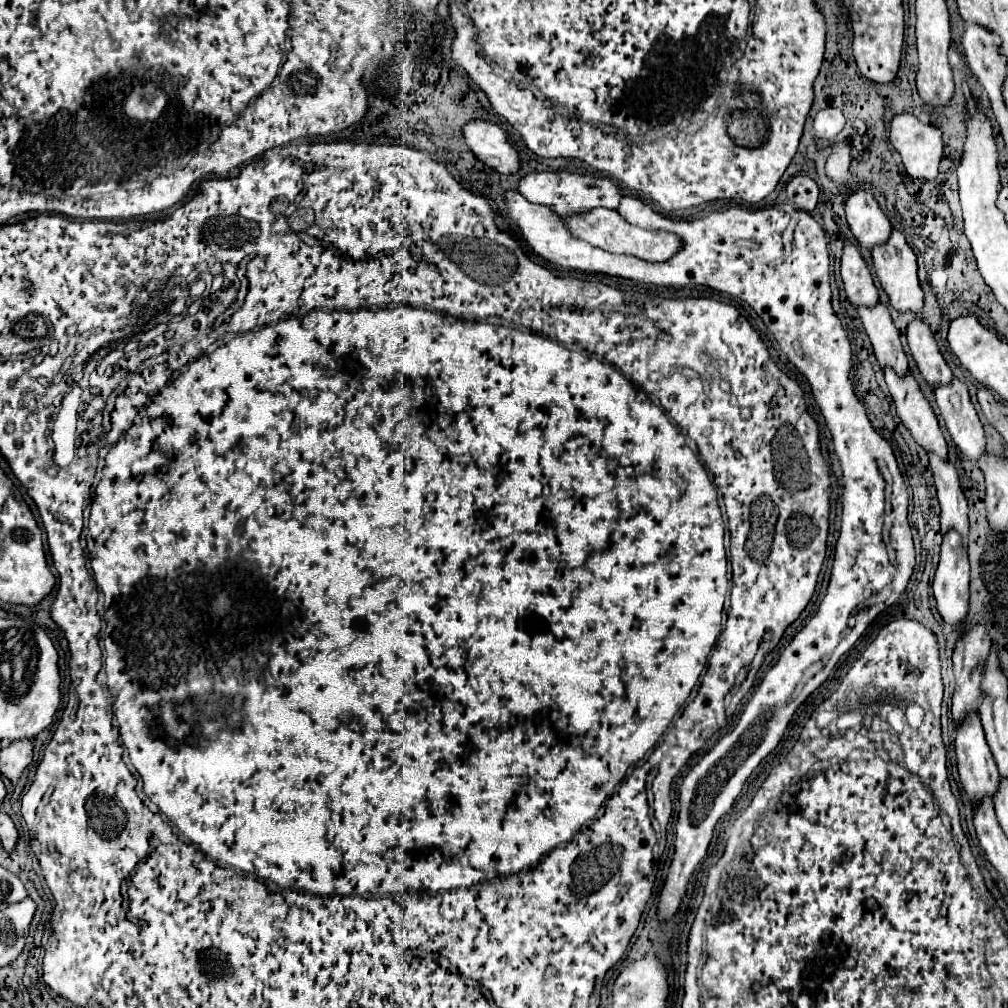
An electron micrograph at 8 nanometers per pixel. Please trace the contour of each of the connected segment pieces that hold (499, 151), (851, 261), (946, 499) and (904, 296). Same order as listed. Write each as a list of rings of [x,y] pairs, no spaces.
[[[483,119],[467,121],[463,125],[463,137],[475,157],[487,167],[499,173],[515,173],[519,169],[519,157],[497,123]]]
[[[845,243],[841,257],[841,281],[847,293],[847,299],[855,309],[873,307],[879,301],[877,289],[873,285],[871,271],[863,261],[859,249],[851,243]]]
[[[929,455],[931,471],[937,487],[937,497],[941,505],[941,533],[949,533],[949,529],[961,533],[965,547],[969,541],[969,519],[967,519],[967,499],[959,485],[959,475],[955,467],[935,455]]]
[[[893,229],[891,239],[887,241],[887,245],[883,247],[875,247],[873,249],[873,267],[875,273],[885,289],[885,293],[889,295],[889,303],[893,309],[897,309],[899,313],[913,313],[913,315],[921,315],[923,311],[923,291],[917,279],[917,257],[913,253],[913,249],[907,245],[905,237]]]

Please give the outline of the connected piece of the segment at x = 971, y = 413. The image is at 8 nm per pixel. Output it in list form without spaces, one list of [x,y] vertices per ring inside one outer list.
[[[953,379],[951,385],[935,389],[935,397],[953,443],[969,461],[977,463],[987,451],[987,441],[983,423],[979,421],[979,415],[969,399],[965,383]]]

